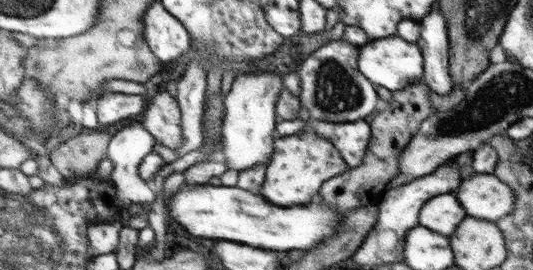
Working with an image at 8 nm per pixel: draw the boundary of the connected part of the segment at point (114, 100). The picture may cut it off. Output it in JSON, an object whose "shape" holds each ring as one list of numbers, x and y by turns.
{"shape":[[105,91,98,99,98,114,103,126,115,125,131,117,137,119,144,109,145,99,142,95]]}

